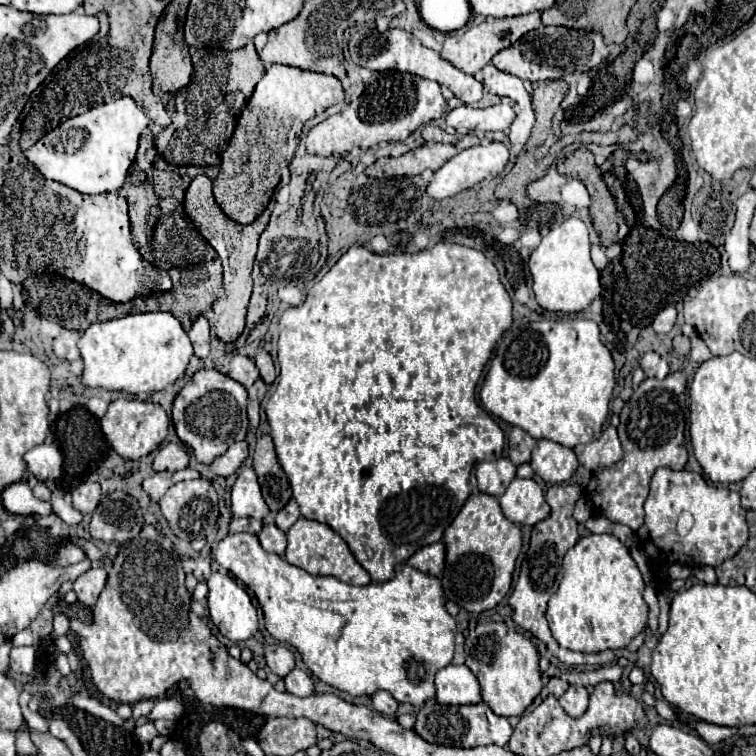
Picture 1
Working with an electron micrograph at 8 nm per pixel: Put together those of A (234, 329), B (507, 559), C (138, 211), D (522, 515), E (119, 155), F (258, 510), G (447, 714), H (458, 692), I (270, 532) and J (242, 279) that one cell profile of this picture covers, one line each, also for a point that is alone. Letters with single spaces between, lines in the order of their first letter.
A J
B
C
D
E
F
G
H
I

